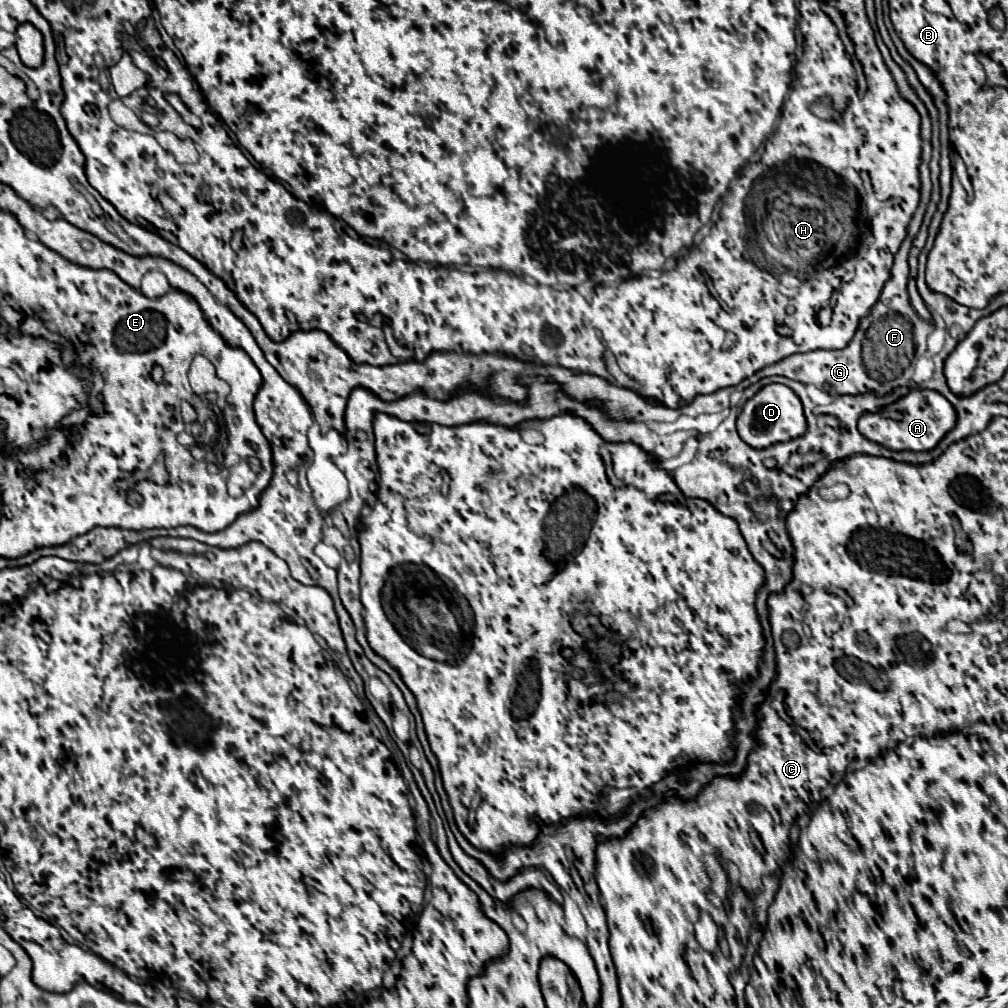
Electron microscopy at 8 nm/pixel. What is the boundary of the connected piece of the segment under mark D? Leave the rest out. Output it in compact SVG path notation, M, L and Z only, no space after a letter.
M769 384L761 388L751 400L745 402L741 408L741 414L737 418L737 430L739 436L753 448L767 448L777 442L787 442L793 438L803 436L807 432L807 420L803 412L801 400L791 392L791 388L783 384Z

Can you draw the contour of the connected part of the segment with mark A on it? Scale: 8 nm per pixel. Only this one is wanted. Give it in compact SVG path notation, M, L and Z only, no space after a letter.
M911 390L905 398L883 408L877 414L865 414L859 420L859 432L893 452L911 450L911 452L929 452L943 440L943 436L955 428L957 414L955 408L935 390Z

